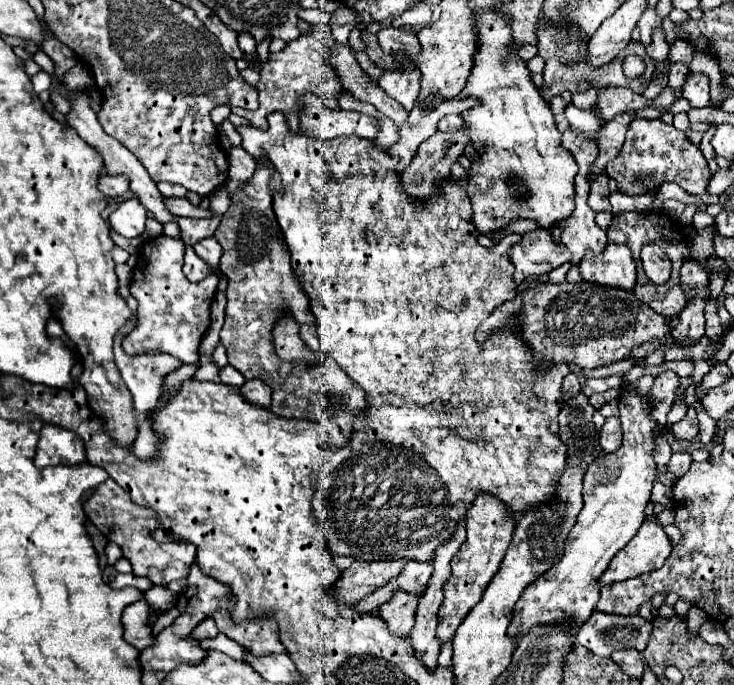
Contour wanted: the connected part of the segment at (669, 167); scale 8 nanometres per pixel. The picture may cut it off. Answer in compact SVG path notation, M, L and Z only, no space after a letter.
M635 118L629 126L619 156L613 162L609 162L605 170L613 180L617 180L619 192L627 196L659 190L665 182L679 184L685 192L701 196L711 178L711 172L701 150L687 138L685 132L677 130L673 124L665 124L659 118Z

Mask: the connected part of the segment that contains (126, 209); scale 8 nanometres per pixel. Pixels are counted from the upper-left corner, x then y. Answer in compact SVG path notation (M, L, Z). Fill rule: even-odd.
M135 198L121 202L117 210L111 212L109 216L111 228L125 238L141 236L145 232L145 220L147 220L147 210Z

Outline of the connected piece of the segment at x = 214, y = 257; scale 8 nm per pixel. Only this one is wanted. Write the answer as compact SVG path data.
M205 238L201 242L197 242L195 252L211 266L211 268L219 268L219 258L221 258L221 246L215 238Z

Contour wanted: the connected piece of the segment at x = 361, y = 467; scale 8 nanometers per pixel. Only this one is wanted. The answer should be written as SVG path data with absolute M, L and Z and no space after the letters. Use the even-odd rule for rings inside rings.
M271 112L267 116L269 128L267 130L257 130L255 126L237 126L235 130L243 138L243 148L259 162L267 160L275 172L281 176L281 192L273 192L273 210L277 216L277 222L283 230L283 236L287 238L287 244L291 246L291 256L293 256L293 266L301 266L303 278L301 286L305 294L311 298L311 310L317 316L317 328L319 328L319 341L321 352L313 354L307 350L297 336L299 326L295 324L293 318L283 318L277 322L273 330L275 346L279 358L285 362L307 362L315 366L323 360L320 353L331 356L339 368L353 380L357 382L367 394L369 394L369 410L365 418L357 418L353 422L355 434L351 438L351 450L355 456L345 456L339 466L329 470L327 476L327 462L323 464L323 478L317 482L317 494L315 494L315 514L319 520L319 528L323 534L323 540L327 546L331 546L333 554L339 556L355 556L357 560L393 560L393 558L405 558L405 560L429 560L439 544L443 544L455 530L457 520L467 512L471 506L471 500L479 490L491 492L503 502L507 502L513 512L523 512L529 506L537 506L539 502L545 502L551 498L553 488L557 484L557 474L565 466L565 446L559 440L559 426L557 426L557 412L563 404L563 394L561 394L561 380L569 372L567 364L549 364L547 370L541 370L541 358L537 352L527 346L525 338L519 334L521 332L521 316L513 314L499 330L491 330L491 334L485 338L485 342L475 340L475 332L481 324L481 320L487 318L501 302L507 302L515 298L517 294L517 284L513 280L513 262L509 260L507 254L491 254L489 248L481 246L477 242L477 228L471 226L469 222L473 220L473 210L471 202L467 196L467 184L469 176L447 176L439 178L435 182L435 190L427 198L415 198L407 194L401 174L395 170L399 164L397 156L391 156L385 148L377 148L375 144L339 144L337 140L331 142L319 142L315 138L307 138L305 134L291 132L287 128L287 118L283 112ZM371 436L379 444L367 444L367 438Z

